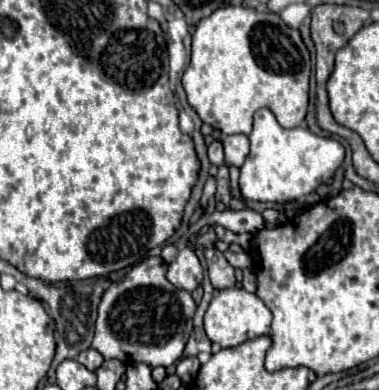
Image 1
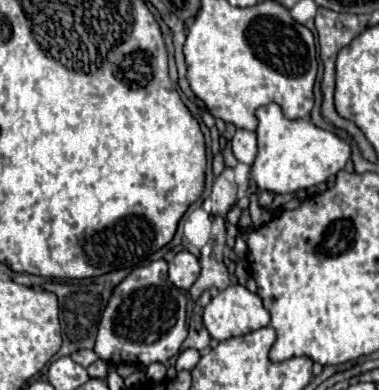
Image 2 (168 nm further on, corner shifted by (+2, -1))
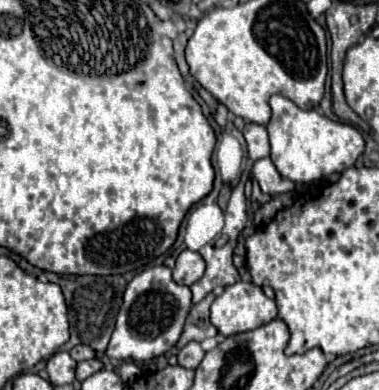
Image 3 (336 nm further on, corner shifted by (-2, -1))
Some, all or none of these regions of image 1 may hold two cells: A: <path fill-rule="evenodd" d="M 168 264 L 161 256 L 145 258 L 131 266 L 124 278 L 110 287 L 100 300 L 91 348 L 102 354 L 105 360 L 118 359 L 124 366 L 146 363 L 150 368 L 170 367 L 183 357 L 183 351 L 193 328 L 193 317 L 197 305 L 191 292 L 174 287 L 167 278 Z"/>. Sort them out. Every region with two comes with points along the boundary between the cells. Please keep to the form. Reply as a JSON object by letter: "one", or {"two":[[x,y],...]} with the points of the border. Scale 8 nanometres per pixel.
{"A":"one"}

